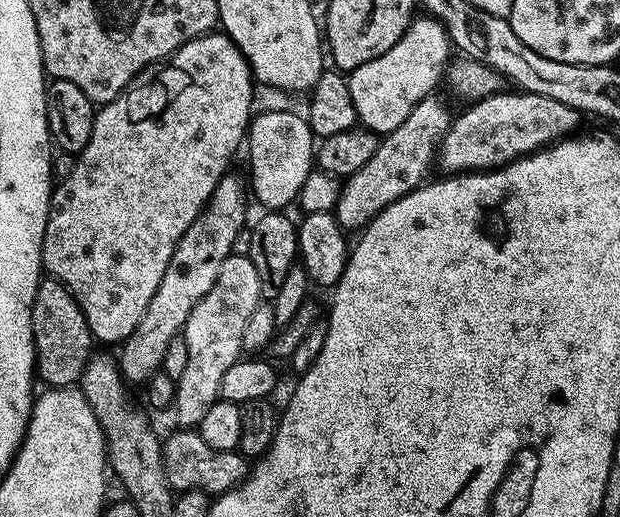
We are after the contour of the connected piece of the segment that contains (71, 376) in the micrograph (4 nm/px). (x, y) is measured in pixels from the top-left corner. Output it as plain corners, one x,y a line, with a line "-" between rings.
55,279
41,280
34,295
30,323
32,346
36,349
35,376
39,380
41,377
46,383
45,386
54,389
75,386
80,380
85,361
93,352
94,338
78,303
62,282

